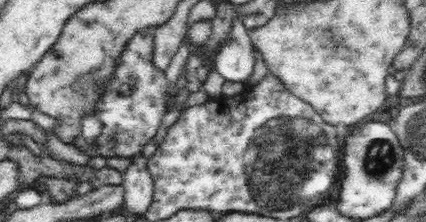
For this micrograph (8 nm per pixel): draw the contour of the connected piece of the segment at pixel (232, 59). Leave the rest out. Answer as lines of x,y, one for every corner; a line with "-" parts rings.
243,20
231,22
230,36
232,36
232,39
220,48
220,51
214,58
214,62
216,71
219,72
219,75
225,80
244,84
244,82
247,83
253,72
253,66
255,66
255,54
253,50
251,50
254,44
251,42
251,37
247,35
247,28
243,28
241,24
237,26
237,22
243,22

